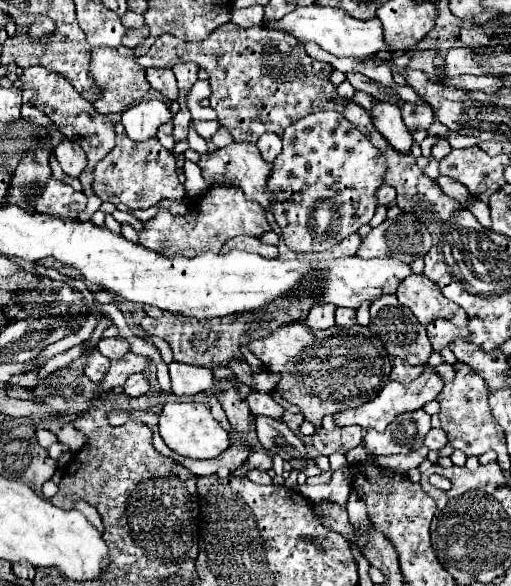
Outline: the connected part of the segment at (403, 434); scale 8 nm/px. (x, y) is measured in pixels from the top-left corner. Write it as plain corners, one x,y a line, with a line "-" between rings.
423,410
397,416
383,434
369,430
363,436
363,446
373,456
381,454
407,454
423,446
423,438
431,428
431,416

